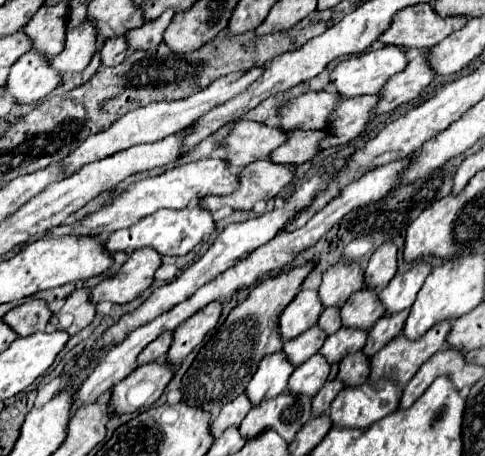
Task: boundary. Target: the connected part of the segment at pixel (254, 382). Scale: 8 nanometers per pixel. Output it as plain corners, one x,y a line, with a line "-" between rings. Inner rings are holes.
276,352
272,356
264,356
260,362
260,368
248,382
248,398
252,404
260,404
266,398
274,398
284,392
288,386
288,376
294,372
294,366
290,360
284,356
284,352

